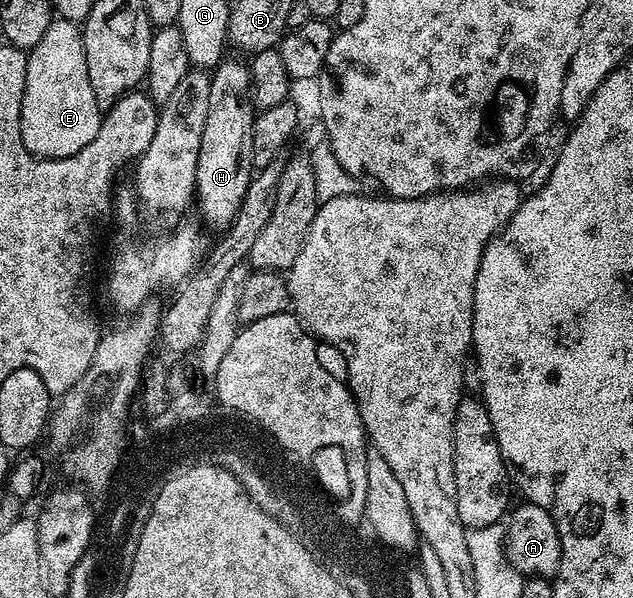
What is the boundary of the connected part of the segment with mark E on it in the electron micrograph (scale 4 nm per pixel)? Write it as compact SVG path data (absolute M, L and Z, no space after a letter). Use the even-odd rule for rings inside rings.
M60 16L43 32L39 44L27 54L27 84L21 101L21 135L29 154L37 158L73 158L75 152L97 141L103 108L91 92L91 76L87 76L87 52L83 48L82 27Z

